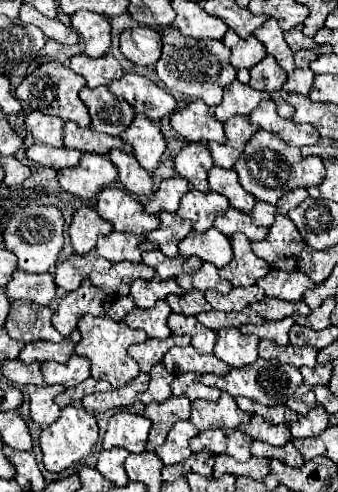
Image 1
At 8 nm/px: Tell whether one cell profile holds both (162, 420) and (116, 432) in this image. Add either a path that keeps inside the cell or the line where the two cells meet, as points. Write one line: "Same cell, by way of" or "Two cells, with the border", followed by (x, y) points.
Two cells, with the border (143, 415), (147, 419), (150, 419), (152, 423), (148, 434), (146, 450)

